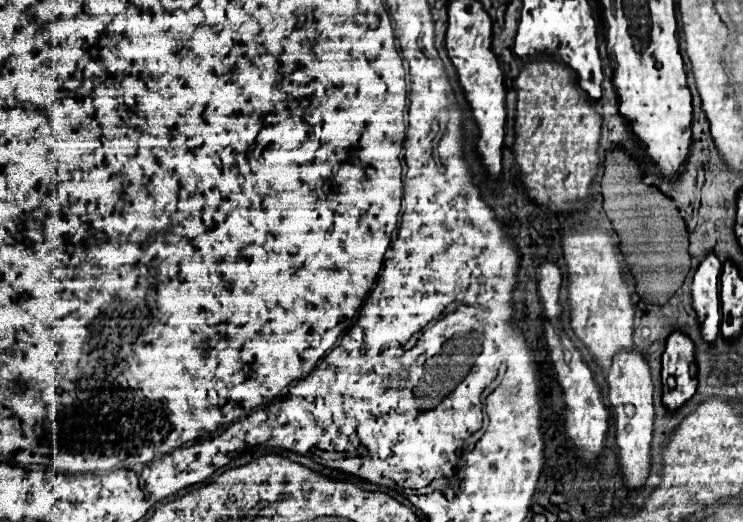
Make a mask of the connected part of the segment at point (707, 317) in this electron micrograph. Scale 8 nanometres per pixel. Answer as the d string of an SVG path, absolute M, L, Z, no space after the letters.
M708 254L692 282L692 306L698 316L700 336L708 344L714 344L720 334L720 274L720 260Z

